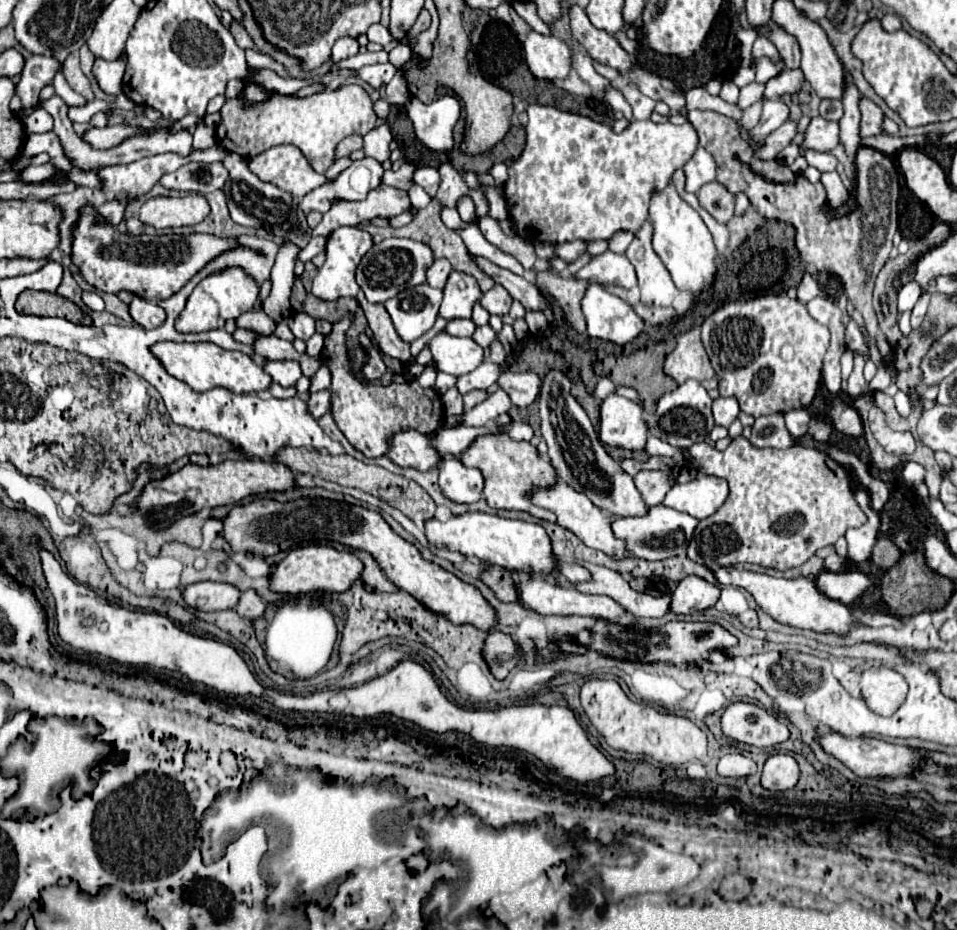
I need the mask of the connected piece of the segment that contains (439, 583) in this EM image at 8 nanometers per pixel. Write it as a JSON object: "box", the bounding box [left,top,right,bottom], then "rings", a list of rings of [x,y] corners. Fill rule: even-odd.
{"box":[222,498,498,632],"rings":[[[260,498],[232,508],[232,512],[224,518],[222,536],[228,540],[234,552],[254,552],[260,556],[276,556],[302,544],[332,542],[350,546],[354,550],[366,550],[374,556],[378,566],[382,566],[382,572],[386,578],[390,578],[390,582],[412,594],[432,612],[446,616],[452,624],[472,624],[484,632],[498,624],[498,612],[488,604],[476,586],[466,584],[452,572],[424,560],[418,548],[400,538],[378,512],[362,506],[350,506],[346,502],[332,502],[324,498],[300,498],[290,502]]]}

